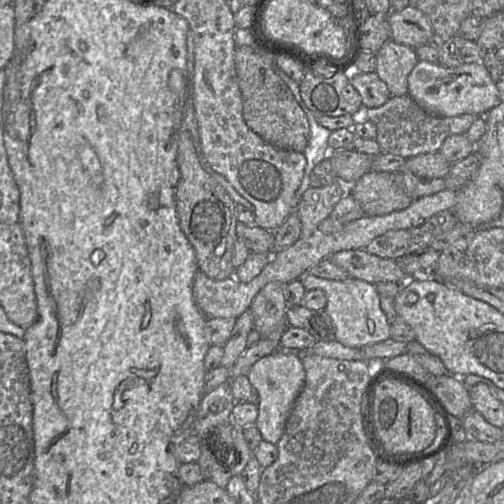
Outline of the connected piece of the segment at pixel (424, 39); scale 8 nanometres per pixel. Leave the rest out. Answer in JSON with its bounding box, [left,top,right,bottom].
[387,5,434,48]

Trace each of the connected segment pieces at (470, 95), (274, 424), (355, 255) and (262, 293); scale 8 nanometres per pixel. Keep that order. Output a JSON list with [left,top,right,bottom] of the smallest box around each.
[[407,60,501,117],[247,349,305,444],[325,249,416,285],[249,282,289,341]]

